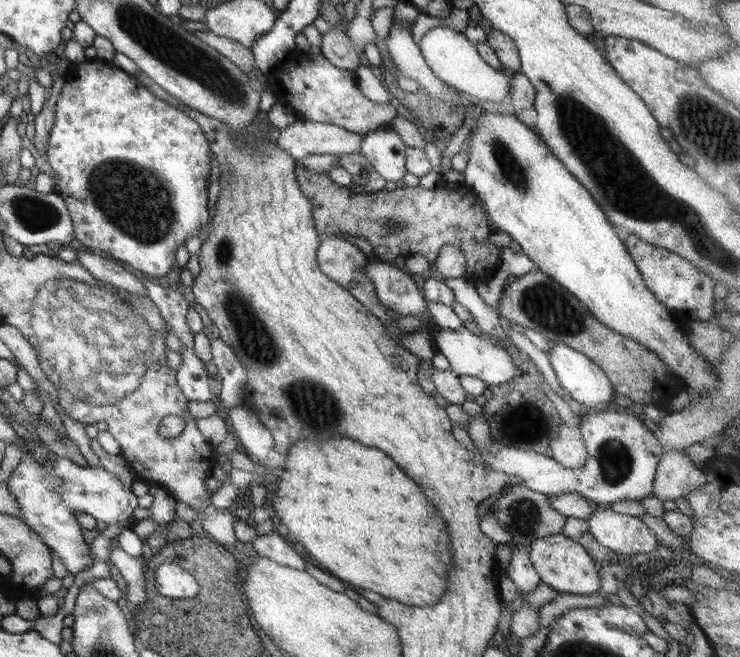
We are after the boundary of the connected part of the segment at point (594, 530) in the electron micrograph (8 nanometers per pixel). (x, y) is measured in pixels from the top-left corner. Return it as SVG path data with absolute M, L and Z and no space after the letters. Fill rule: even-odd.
M594 507L588 532L604 546L622 555L650 554L658 548L658 537L641 518Z

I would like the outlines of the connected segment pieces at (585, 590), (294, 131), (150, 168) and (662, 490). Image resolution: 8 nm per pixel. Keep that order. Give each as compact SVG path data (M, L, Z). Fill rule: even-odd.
M562 532L533 540L529 557L542 582L559 594L587 596L600 592L600 575L596 562L578 541L568 538Z
M301 119L280 131L277 145L290 153L295 161L308 155L360 153L364 138L364 135L337 127L334 123Z
M88 59L82 63L71 62L68 70L64 74L64 78L66 80L65 90L62 90L61 96L56 104L55 109L55 122L53 124L52 130L50 130L48 134L48 146L46 146L46 161L50 166L54 169L55 179L57 179L56 186L60 186L60 189L57 191L60 196L63 197L64 202L66 202L67 209L69 210L72 218L72 222L74 222L74 238L78 240L83 246L83 248L89 250L102 250L108 254L108 257L112 260L116 260L117 262L122 263L124 266L129 267L132 271L136 273L141 273L144 276L147 276L149 279L156 279L162 276L167 275L173 267L176 266L176 250L178 250L178 246L182 246L185 244L188 238L194 238L194 236L198 236L200 232L202 232L202 228L206 228L208 226L208 222L210 222L210 212L208 211L208 187L210 186L210 145L208 145L208 141L206 141L206 135L204 135L204 131L202 131L202 127L197 123L197 120L192 119L190 115L186 113L185 110L180 110L177 106L171 106L166 102L163 102L160 97L152 94L152 91L148 89L145 85L143 85L134 75L127 73L123 69L120 69L117 65L113 63L109 63L104 59Z
M663 452L653 480L653 494L662 500L688 498L688 493L706 483L706 474L687 456L686 452Z

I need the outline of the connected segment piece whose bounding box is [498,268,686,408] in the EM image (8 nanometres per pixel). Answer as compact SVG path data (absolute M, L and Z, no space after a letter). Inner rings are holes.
M538 268L509 281L499 301L498 315L524 329L542 333L552 343L564 344L584 354L606 374L615 394L627 396L639 408L671 400L686 389L684 381L655 352L601 324L580 300Z

